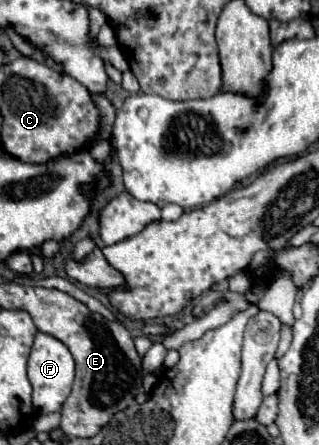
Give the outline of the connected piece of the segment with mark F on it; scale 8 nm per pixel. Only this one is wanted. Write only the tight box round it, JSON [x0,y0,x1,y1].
[27,333,73,413]

